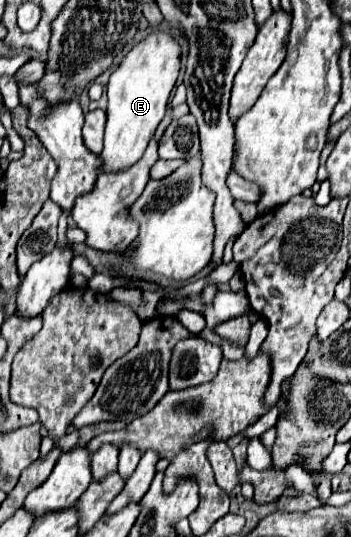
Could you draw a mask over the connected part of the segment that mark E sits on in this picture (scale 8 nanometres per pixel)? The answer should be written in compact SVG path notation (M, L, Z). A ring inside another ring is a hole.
M153 32L135 44L107 84L107 128L105 128L105 148L99 154L103 158L101 172L117 172L133 166L145 152L147 142L155 134L155 128L165 116L171 90L177 82L181 68L181 46L169 32Z

